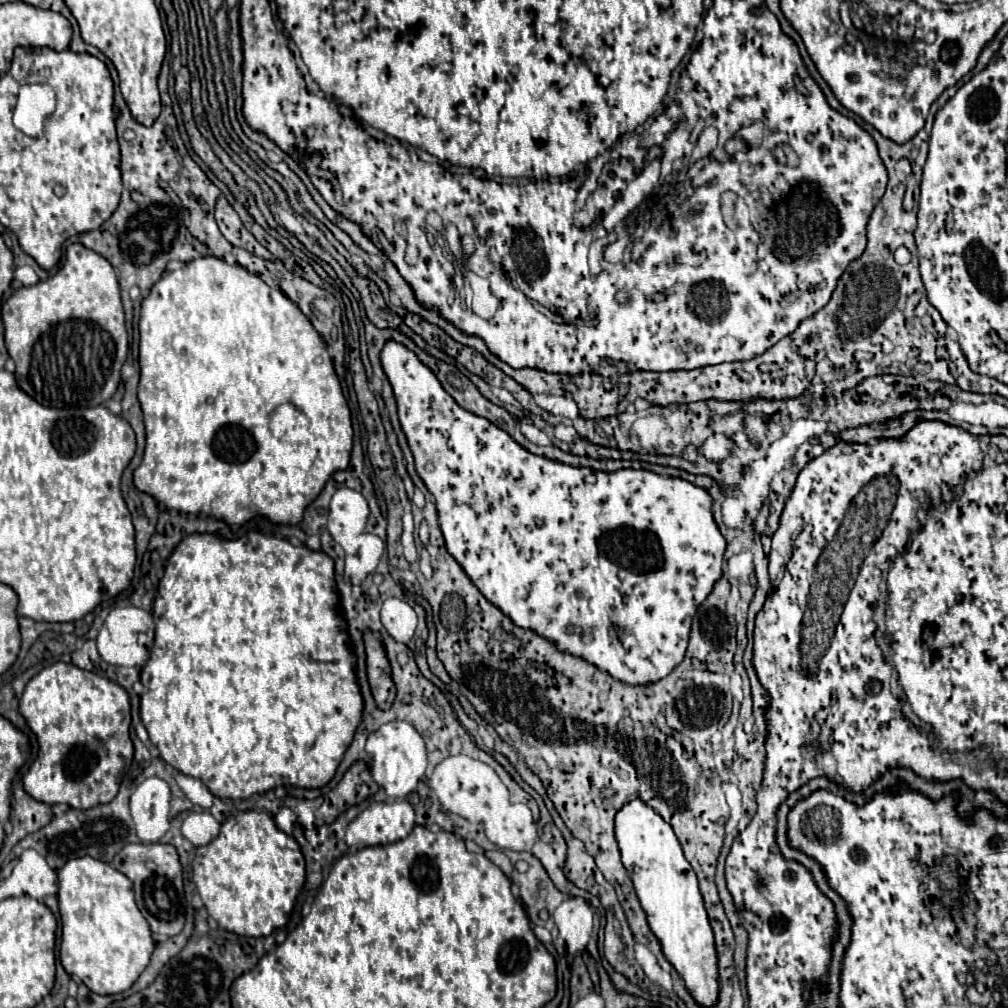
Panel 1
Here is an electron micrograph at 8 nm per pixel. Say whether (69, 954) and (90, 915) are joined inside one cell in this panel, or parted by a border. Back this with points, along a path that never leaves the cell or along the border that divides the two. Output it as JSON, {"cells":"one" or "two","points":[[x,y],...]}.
{"cells":"one","points":[[91,941]]}

